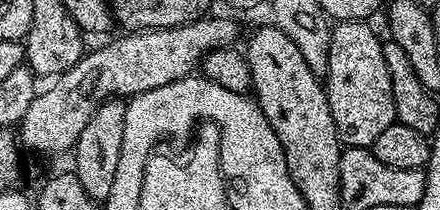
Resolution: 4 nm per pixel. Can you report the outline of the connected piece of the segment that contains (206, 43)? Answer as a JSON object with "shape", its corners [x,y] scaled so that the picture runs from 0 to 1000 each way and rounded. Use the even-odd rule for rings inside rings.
{"shape":[[[459,81],[439,110],[405,129],[373,129],[341,148],[275,157],[268,186],[232,224],[195,238],[184,286],[118,381],[111,419],[95,429],[70,481],[70,519],[43,590],[43,681],[93,738],[139,738],[164,724],[180,671],[180,633],[207,576],[207,538],[248,471],[323,452],[361,405],[427,376],[459,314],[466,267],[489,233],[527,224],[541,195],[539,110],[530,90]]]}

